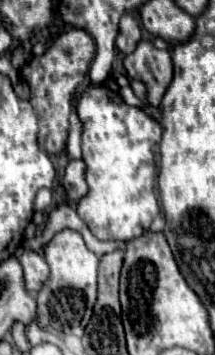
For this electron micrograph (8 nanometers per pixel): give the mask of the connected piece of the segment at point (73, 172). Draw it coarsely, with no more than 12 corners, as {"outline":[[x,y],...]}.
{"outline":[[70,161],[64,177],[68,197],[86,195],[84,161]]}

